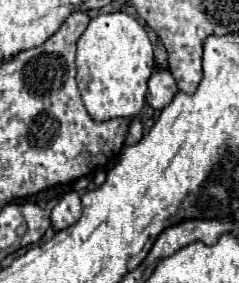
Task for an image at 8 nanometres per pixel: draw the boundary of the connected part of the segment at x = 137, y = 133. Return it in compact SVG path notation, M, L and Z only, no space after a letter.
M132 119L126 136L126 144L134 145L143 137L143 125L137 119Z

